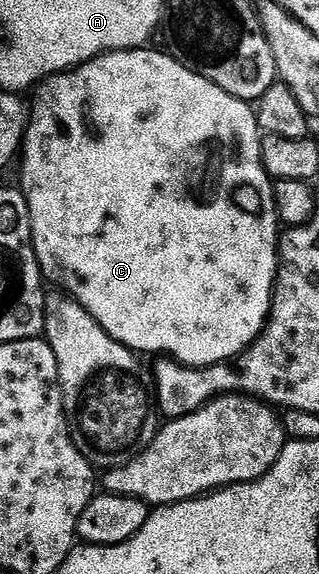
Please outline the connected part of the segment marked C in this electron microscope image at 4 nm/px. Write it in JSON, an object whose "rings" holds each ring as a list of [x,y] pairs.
{"rings":[[[150,50],[110,51],[107,55],[97,55],[73,71],[62,71],[41,84],[34,107],[32,103],[28,111],[26,138],[20,148],[20,190],[28,205],[34,252],[49,282],[51,279],[54,285],[69,292],[117,343],[123,343],[131,351],[151,351],[154,357],[172,357],[183,367],[211,367],[237,359],[257,341],[270,317],[274,280],[278,278],[280,238],[274,183],[262,164],[264,136],[258,129],[255,108],[245,99],[224,93],[224,89],[205,79],[193,66],[182,64],[162,51]]]}

